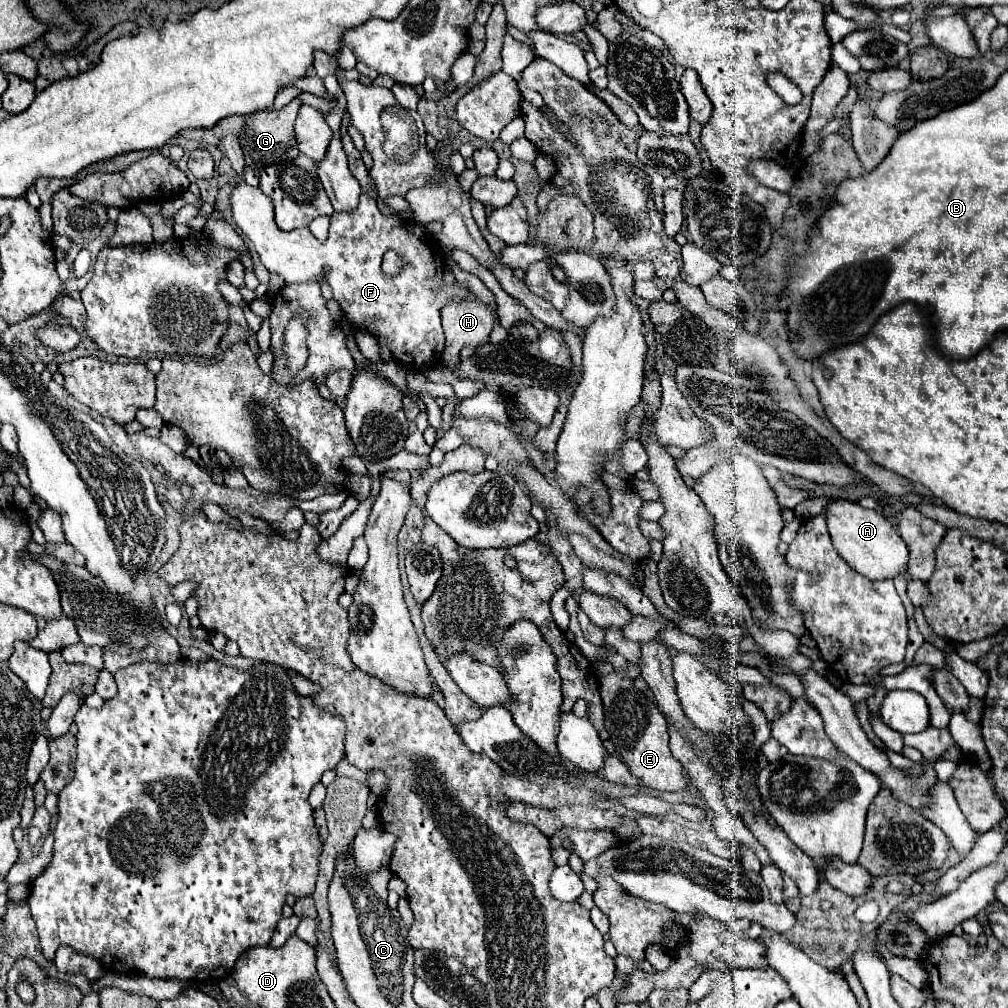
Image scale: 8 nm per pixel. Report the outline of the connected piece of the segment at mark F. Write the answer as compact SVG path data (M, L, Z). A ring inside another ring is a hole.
M240 182L232 190L230 206L232 206L232 216L234 216L236 226L254 244L262 264L268 270L272 270L272 272L276 270L278 274L284 276L286 282L308 282L308 280L320 282L322 272L326 272L326 282L330 284L330 288L334 292L334 300L340 304L344 314L358 328L362 328L370 334L384 336L392 356L398 362L406 364L410 370L422 370L426 366L432 366L430 362L442 354L442 350L444 350L444 328L440 324L440 308L452 298L466 298L466 296L472 296L472 294L464 286L460 286L458 282L452 284L452 286L442 282L442 250L440 250L440 244L434 240L432 234L428 234L426 230L418 228L412 222L404 222L404 220L392 218L392 216L382 216L378 206L376 206L376 200L370 198L368 194L364 194L364 192L360 196L360 202L358 202L356 210L332 214L330 234L328 234L324 244L318 244L318 240L310 234L308 228L298 228L294 232L278 230L276 222L274 222L272 200L266 198L266 194L262 194L260 188L248 186L246 182ZM390 248L396 250L406 260L406 266L394 278L386 278L382 274L382 268L380 268L382 256Z

